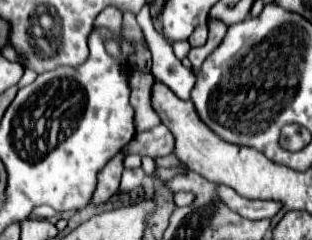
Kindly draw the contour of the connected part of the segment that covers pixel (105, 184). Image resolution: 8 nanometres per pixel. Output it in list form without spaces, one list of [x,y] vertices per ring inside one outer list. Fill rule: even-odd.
[[[119,152],[101,172],[99,172],[99,182],[97,182],[97,190],[93,194],[91,204],[103,204],[113,192],[119,190],[119,182],[121,182],[121,172],[123,172],[123,156],[127,152]]]

